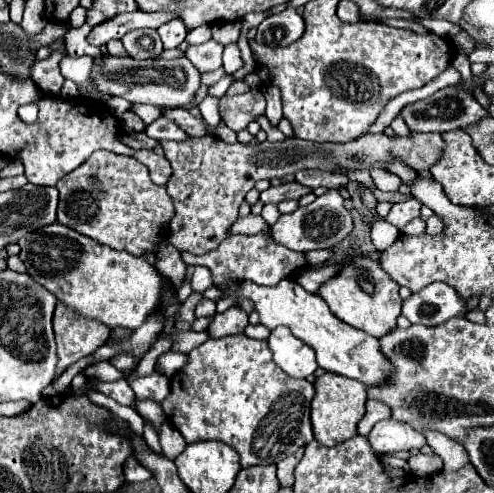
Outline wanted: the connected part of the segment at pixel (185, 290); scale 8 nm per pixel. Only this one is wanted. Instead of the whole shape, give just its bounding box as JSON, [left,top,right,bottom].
[177,265,195,305]

